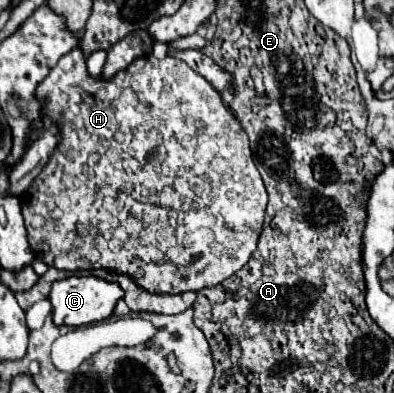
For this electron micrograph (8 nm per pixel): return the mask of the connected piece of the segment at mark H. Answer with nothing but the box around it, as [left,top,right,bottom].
[21,46,269,296]

